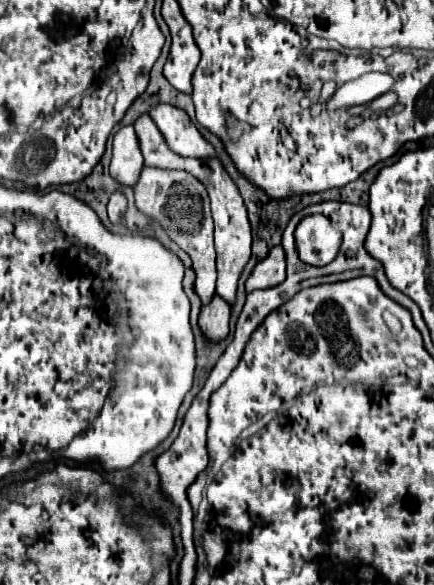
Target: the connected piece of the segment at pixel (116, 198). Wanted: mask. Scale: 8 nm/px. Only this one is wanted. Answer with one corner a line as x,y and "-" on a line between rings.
116,190
108,202
108,218
112,222
120,222
124,212
126,212
126,196
120,190

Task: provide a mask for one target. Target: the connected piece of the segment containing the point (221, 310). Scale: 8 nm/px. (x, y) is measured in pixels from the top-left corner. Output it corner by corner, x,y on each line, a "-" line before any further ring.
214,296
206,306
202,306
198,324
208,340
218,342
228,334
228,320
230,320
230,304
226,300
220,300
220,296

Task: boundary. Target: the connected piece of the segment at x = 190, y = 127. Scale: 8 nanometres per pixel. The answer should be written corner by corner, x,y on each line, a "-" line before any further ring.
158,104
148,114
164,134
170,150
174,150
176,154
196,158
214,156
212,144
206,142
206,138
198,132
188,114
180,112
180,108
172,104

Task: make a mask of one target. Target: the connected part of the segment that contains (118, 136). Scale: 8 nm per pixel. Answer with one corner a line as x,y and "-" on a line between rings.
124,126
114,134
114,154
110,164
110,176
126,186
134,186
144,166
140,142
132,126

